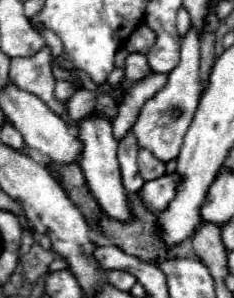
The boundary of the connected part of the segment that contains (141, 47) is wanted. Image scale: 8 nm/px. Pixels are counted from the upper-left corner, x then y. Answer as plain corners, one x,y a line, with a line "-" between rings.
141,23
131,35
129,35
129,39
127,39
127,51
137,51
137,53
147,53
151,47
153,47
153,43
157,41
157,35
155,35
155,31
147,25
147,23

